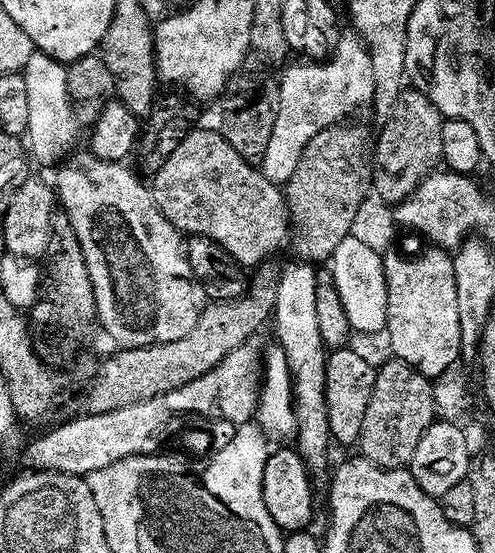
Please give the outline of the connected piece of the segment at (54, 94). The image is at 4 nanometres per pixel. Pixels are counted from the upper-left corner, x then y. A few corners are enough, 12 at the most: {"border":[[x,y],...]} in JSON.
{"border":[[35,52],[23,70],[31,159],[77,151],[68,68]]}

